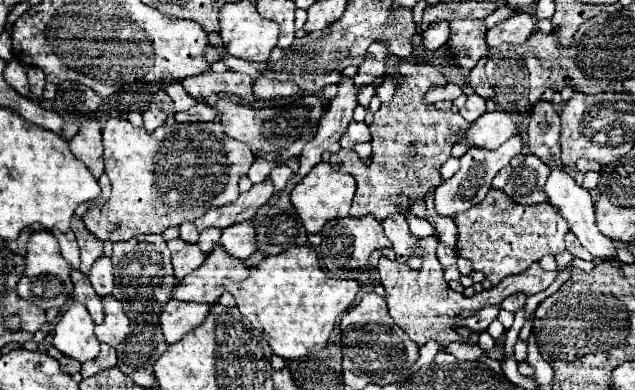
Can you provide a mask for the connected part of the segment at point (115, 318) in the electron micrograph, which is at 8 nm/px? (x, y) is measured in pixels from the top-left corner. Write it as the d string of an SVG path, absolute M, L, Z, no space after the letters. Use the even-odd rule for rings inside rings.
M104 296L102 304L104 304L106 320L104 320L104 324L96 326L96 338L114 348L120 342L124 342L128 332L130 332L128 318L122 310L122 304L114 296Z

